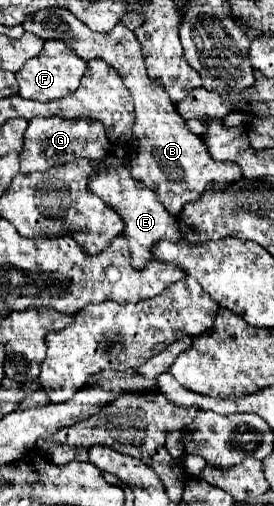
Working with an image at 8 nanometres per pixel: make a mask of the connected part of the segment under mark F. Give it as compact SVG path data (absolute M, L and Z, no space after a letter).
M49 40L45 42L41 54L37 58L31 58L25 62L25 66L17 72L19 82L19 96L31 98L31 100L57 100L63 98L79 88L79 80L85 72L87 64L81 62L81 58L75 58L73 50L69 50L63 42Z

